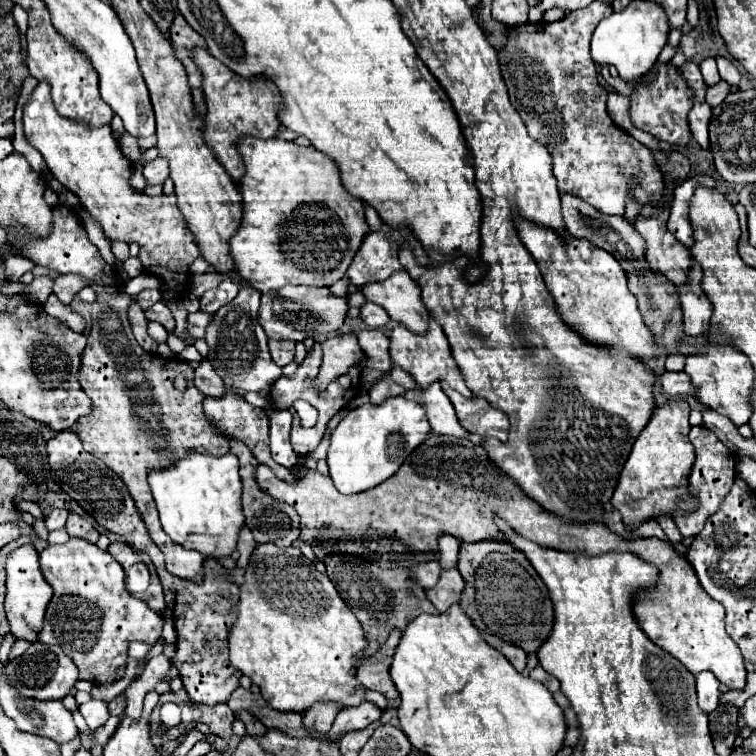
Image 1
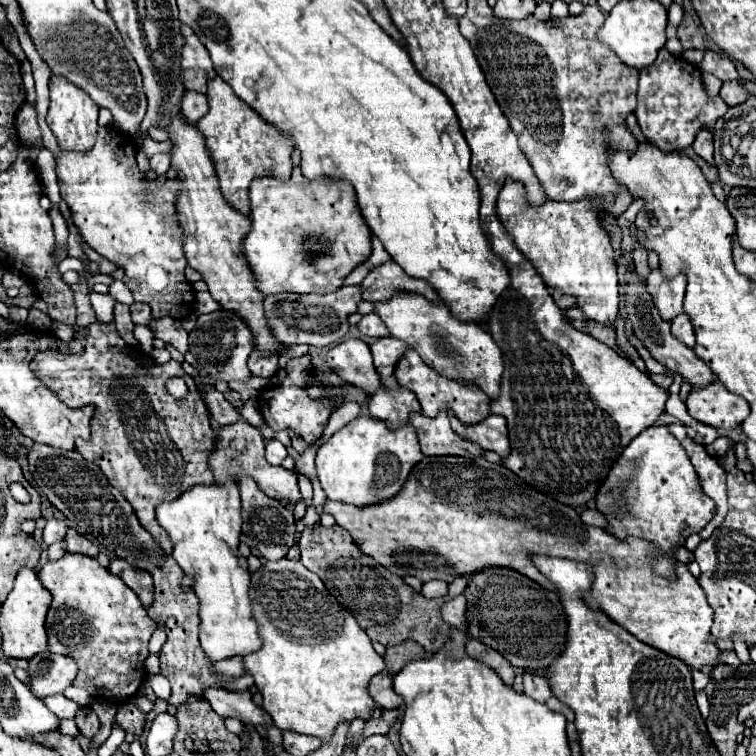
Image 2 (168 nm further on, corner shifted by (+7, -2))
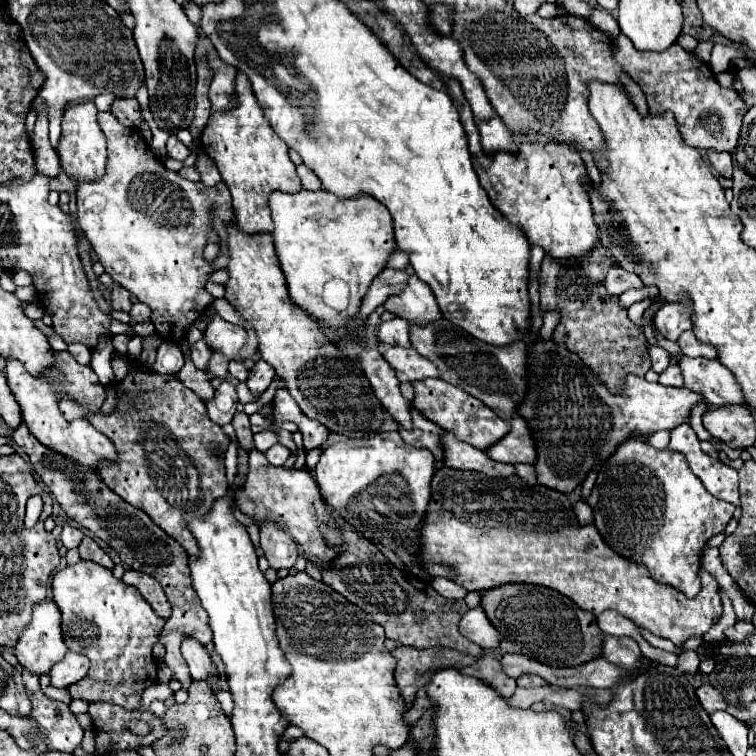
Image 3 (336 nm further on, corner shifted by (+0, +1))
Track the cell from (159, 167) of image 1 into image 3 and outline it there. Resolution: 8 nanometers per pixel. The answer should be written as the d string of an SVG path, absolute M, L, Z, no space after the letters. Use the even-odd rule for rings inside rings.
M171 134L171 138L167 140L167 154L171 158L175 158L175 160L185 160L191 152L189 152L189 148L185 144L179 142L179 138L175 134Z

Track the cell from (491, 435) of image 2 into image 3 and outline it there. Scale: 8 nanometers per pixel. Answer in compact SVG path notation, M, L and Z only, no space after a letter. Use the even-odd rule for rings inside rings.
M515 416L511 420L511 432L499 440L497 444L493 444L487 450L487 456L497 460L497 462L505 462L505 464L535 464L537 454L535 454L535 440L529 432L529 426L525 420L521 420L519 416Z

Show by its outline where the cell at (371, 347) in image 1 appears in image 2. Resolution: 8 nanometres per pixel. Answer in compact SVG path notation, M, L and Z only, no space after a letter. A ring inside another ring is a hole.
M384 337L376 339L370 345L370 351L374 355L374 367L380 373L380 377L390 377L394 373L394 365L398 363L402 351L406 351L406 343L394 339L394 337Z

